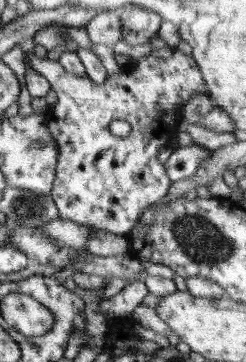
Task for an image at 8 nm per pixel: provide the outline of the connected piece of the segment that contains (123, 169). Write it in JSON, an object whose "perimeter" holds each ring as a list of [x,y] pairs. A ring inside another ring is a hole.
{"perimeter":[[[165,46],[135,60],[131,69],[119,74],[107,74],[103,83],[94,83],[87,75],[77,76],[65,71],[58,61],[38,58],[32,49],[30,58],[33,71],[47,78],[58,97],[46,123],[60,152],[50,194],[58,207],[59,216],[75,223],[89,224],[110,234],[127,234],[144,210],[164,198],[171,187],[165,167],[159,162],[159,153],[169,147],[173,136],[179,133],[175,122],[182,118],[183,105],[198,93],[209,94],[196,59],[193,55],[185,55],[179,47]],[[115,120],[129,123],[131,135],[113,135],[109,125]]]}

